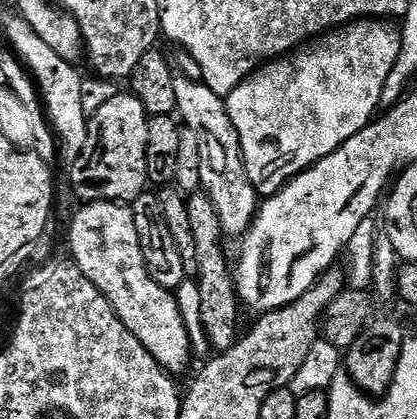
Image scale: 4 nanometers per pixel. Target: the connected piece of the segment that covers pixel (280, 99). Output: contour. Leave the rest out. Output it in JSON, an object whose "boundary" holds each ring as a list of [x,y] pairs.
{"boundary":[[[365,18],[329,30],[310,42],[296,46],[290,54],[263,63],[231,94],[226,95],[228,114],[240,137],[245,170],[259,196],[270,196],[282,190],[302,170],[329,156],[345,140],[361,132],[380,109],[385,80],[401,50],[400,27],[382,18]]]}

